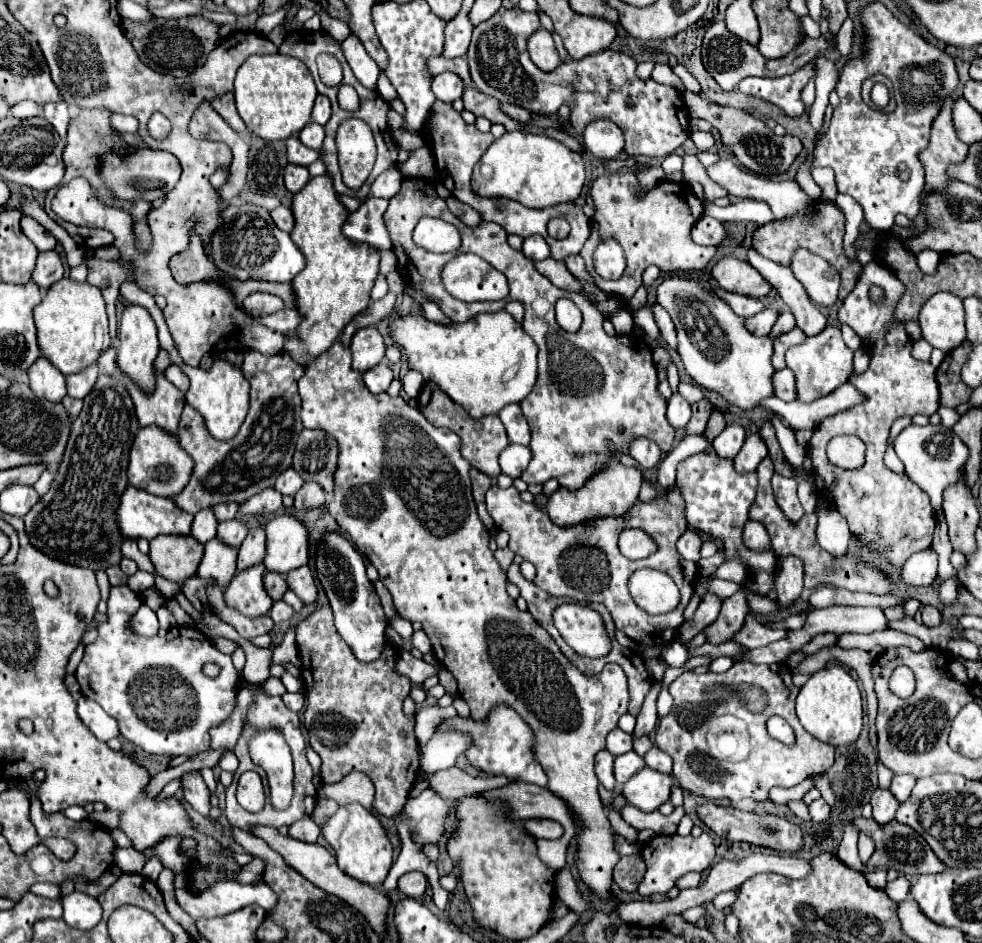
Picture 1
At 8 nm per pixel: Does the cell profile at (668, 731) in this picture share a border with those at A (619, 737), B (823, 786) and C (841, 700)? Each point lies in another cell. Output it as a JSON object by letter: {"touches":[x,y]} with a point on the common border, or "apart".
{"A":"apart","B":{"touches":[818,773]},"C":{"touches":[804,727]}}

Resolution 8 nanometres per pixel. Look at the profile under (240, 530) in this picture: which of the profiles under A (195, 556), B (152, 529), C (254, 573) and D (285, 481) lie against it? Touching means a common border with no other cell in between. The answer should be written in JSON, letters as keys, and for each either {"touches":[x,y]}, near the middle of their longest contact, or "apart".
{"A":"apart","B":"apart","C":"apart","D":"apart"}

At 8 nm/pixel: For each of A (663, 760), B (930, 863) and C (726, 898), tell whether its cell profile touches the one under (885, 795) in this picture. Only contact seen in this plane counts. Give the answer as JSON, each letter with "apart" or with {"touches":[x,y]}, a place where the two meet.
{"A":"apart","B":{"touches":[880,823]},"C":"apart"}

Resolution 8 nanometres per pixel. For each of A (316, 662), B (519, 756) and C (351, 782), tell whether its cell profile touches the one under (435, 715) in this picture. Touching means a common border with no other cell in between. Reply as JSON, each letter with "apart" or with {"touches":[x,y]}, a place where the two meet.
{"A":{"touches":[414,730]},"B":{"touches":[445,720]},"C":"apart"}

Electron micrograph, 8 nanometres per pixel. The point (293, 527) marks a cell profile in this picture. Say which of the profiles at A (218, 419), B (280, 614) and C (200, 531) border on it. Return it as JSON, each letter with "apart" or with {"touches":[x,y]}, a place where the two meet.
{"A":"apart","B":"apart","C":"apart"}

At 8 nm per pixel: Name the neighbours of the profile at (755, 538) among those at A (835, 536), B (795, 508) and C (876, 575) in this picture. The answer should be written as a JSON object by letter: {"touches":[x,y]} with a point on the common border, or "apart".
{"A":"apart","B":"apart","C":{"touches":[765,529]}}

